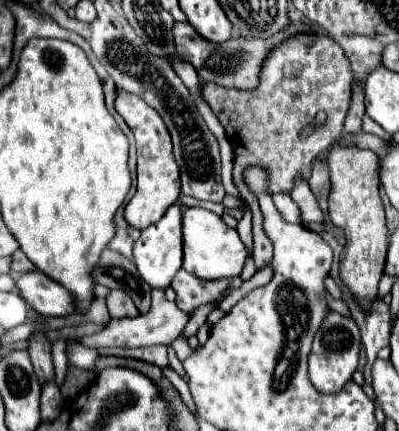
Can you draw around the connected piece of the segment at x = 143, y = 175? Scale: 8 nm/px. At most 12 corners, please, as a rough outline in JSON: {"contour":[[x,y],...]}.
{"contour":[[118,91],[116,111],[136,137],[138,185],[124,207],[134,229],[180,197],[178,165],[160,115]]}

